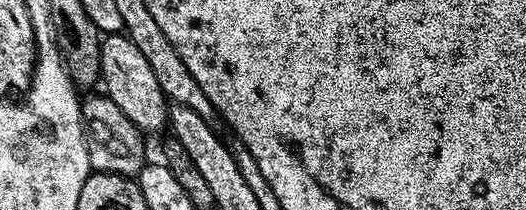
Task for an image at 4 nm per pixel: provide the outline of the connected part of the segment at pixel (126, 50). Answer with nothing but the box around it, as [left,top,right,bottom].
[100,34,170,134]

